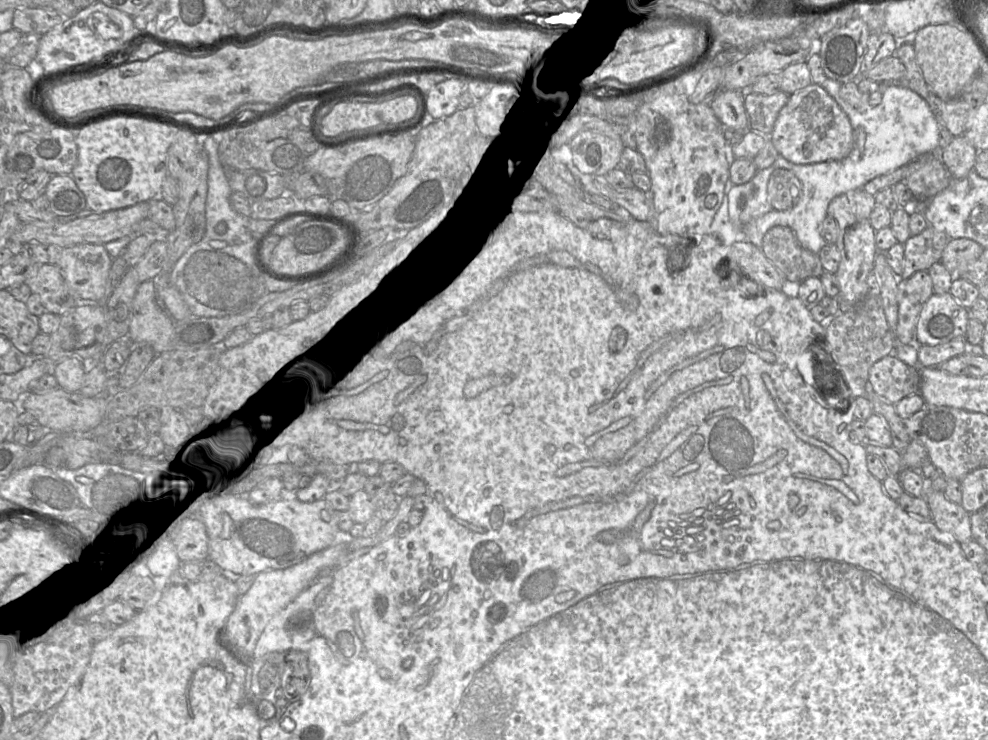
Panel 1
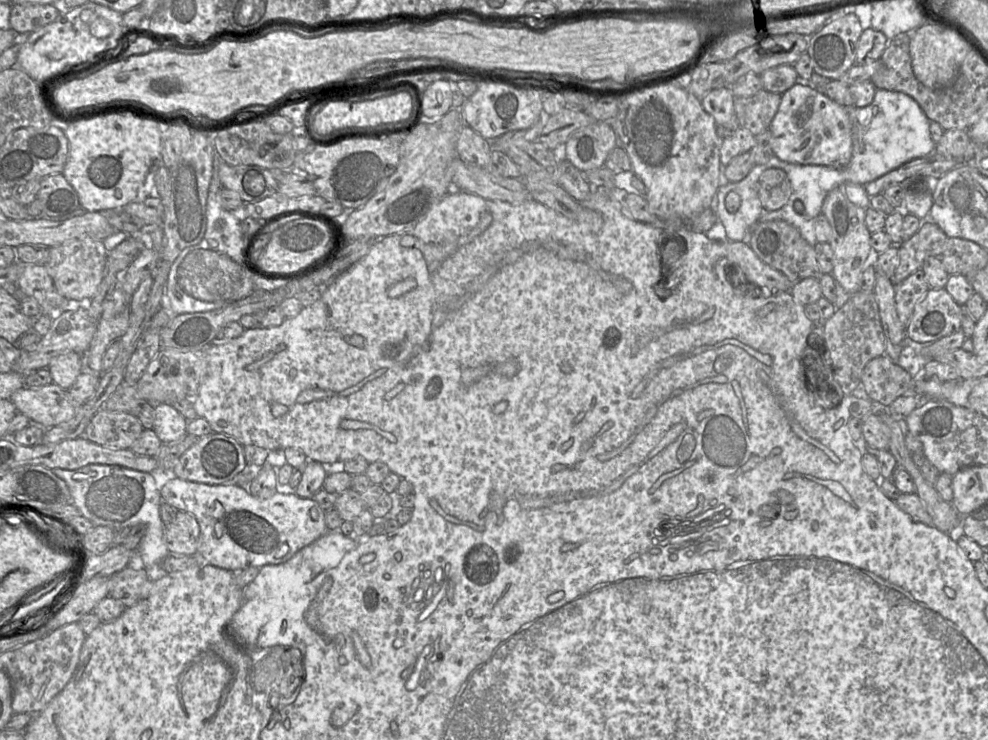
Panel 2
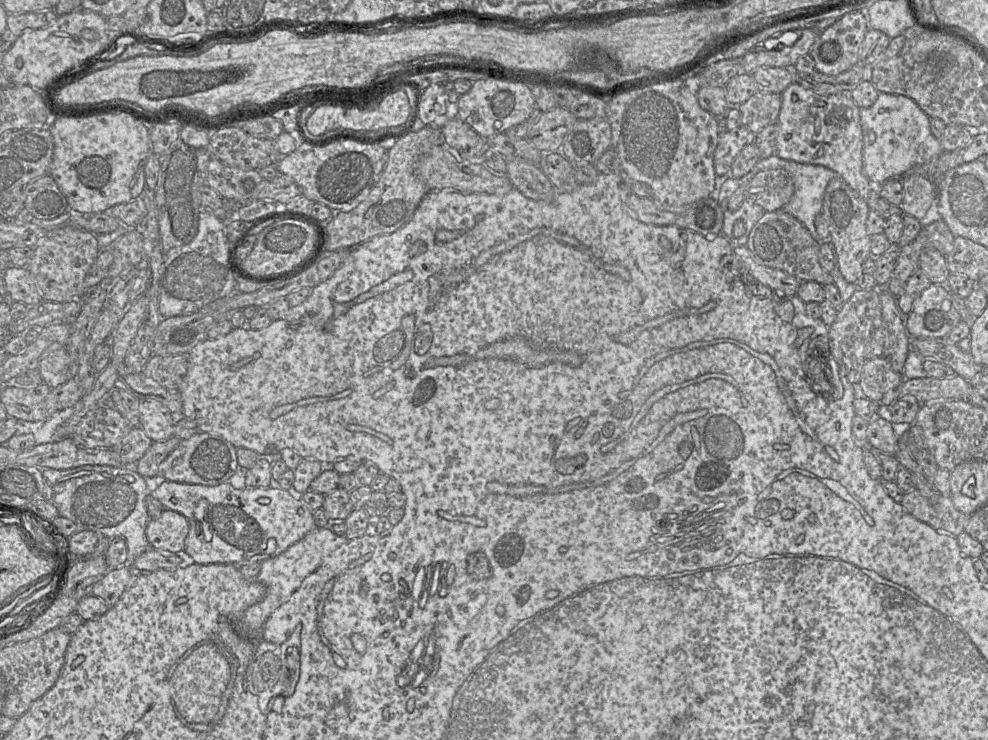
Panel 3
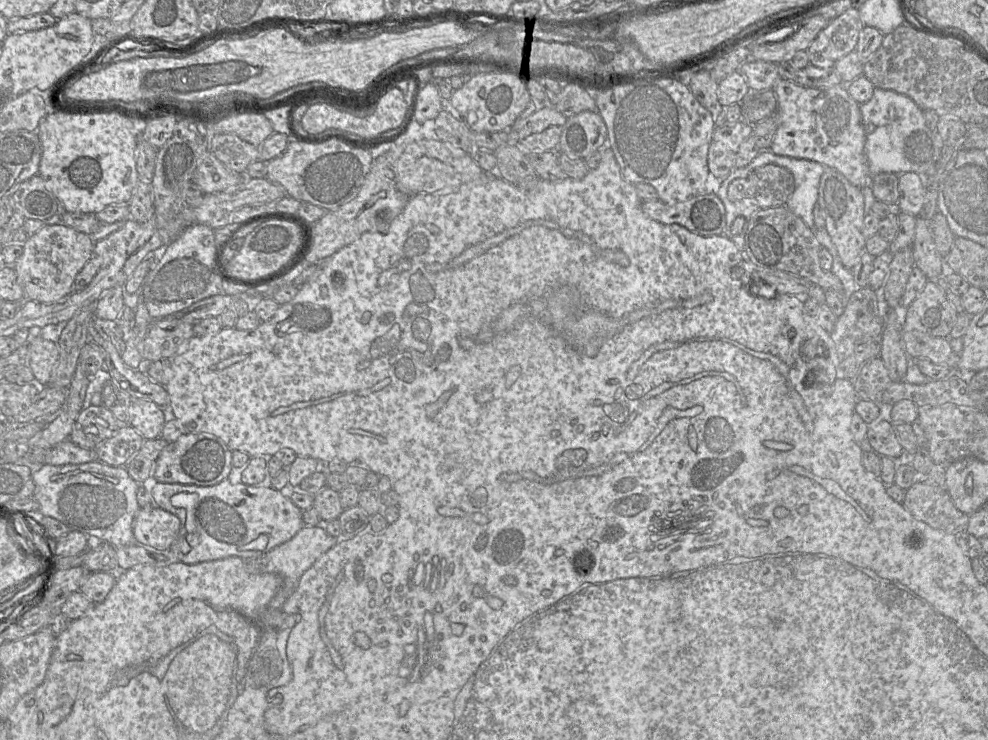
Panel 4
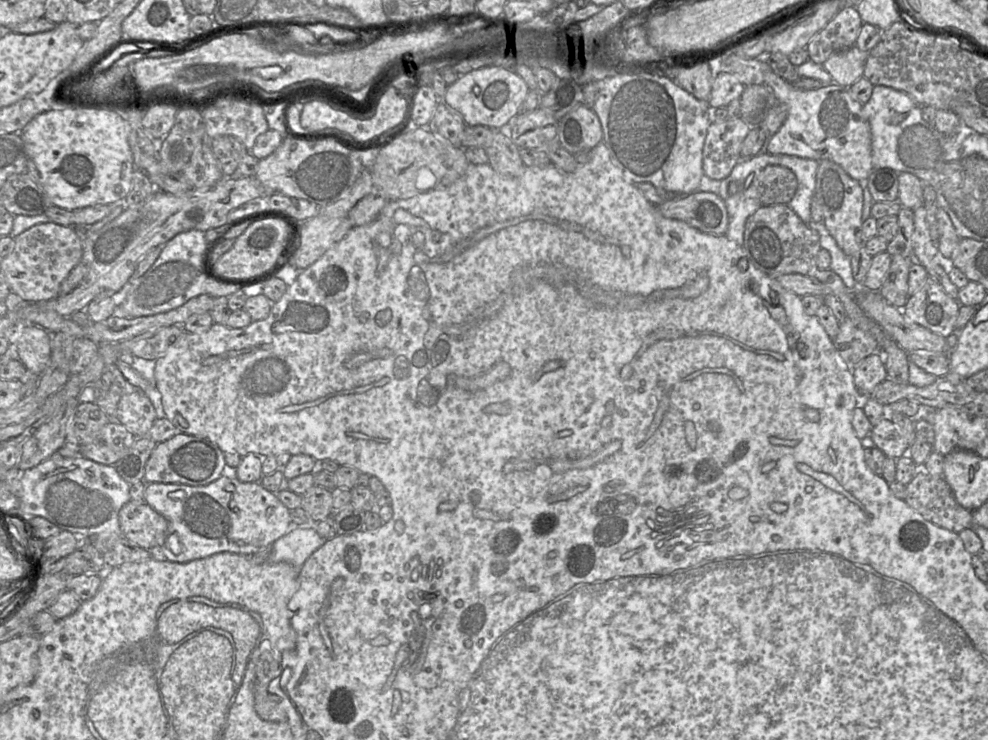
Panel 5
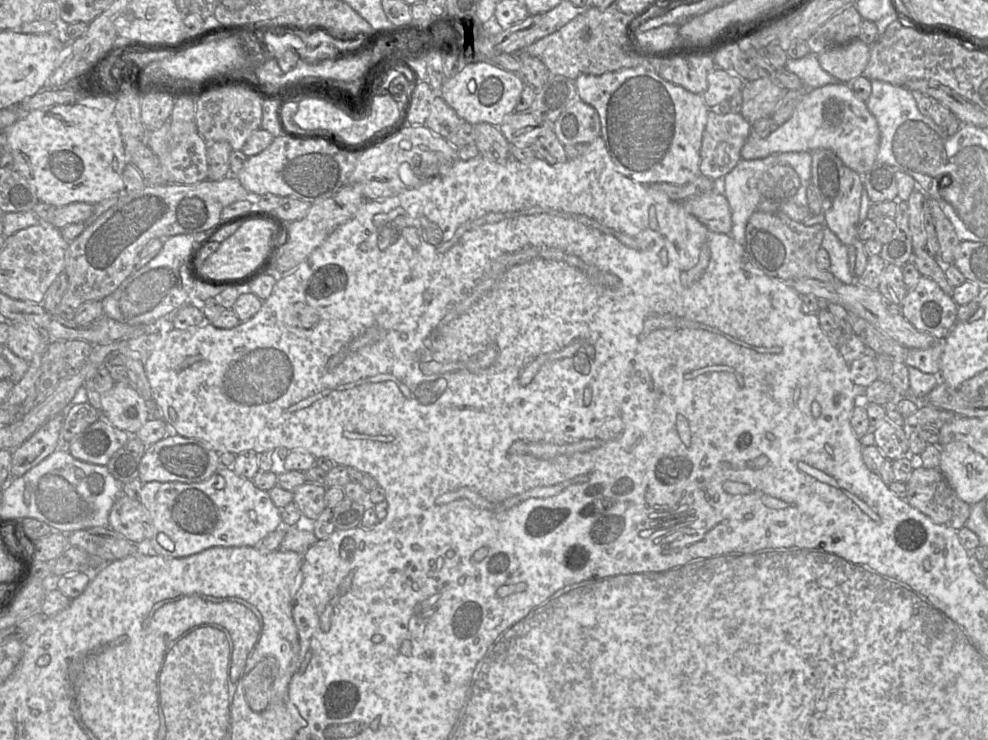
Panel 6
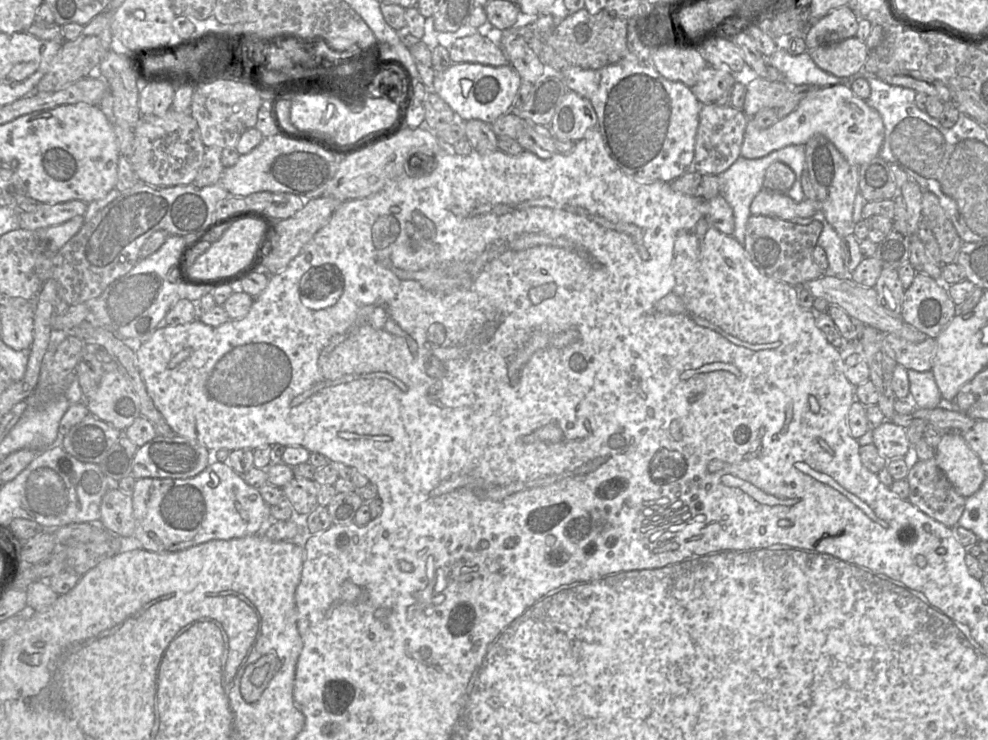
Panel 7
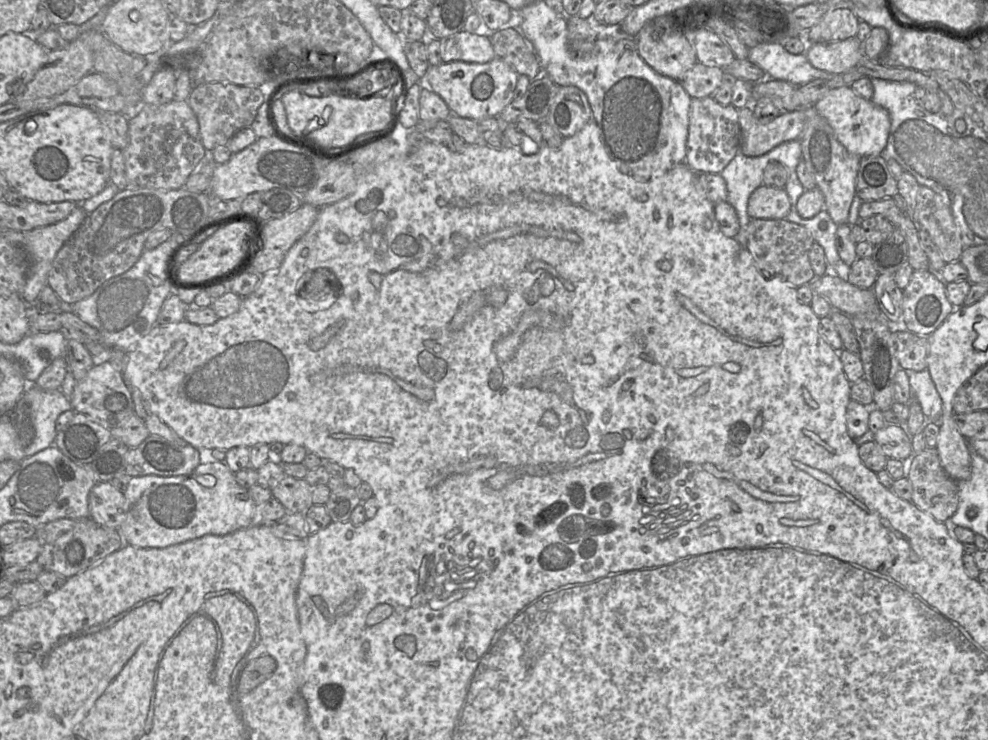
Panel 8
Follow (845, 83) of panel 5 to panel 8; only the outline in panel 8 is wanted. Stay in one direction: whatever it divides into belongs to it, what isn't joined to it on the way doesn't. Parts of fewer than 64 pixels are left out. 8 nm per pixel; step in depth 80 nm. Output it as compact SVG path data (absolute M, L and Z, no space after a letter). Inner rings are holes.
M856 36L843 41L807 43L805 55L812 66L832 74L843 74L855 68L863 54Z

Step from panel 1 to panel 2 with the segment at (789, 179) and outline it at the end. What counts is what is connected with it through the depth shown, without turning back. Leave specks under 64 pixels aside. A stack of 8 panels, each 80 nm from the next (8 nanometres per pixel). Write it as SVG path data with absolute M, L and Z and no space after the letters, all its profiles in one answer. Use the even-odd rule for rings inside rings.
M770 168L758 180L758 197L765 211L776 211L784 207L792 194L791 182L785 171Z

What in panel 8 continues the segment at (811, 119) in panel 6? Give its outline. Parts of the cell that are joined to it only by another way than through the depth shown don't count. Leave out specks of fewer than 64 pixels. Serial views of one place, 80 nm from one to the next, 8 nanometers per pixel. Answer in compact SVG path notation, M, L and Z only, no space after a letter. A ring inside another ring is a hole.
M841 86L827 92L814 108L823 116L837 140L852 154L861 157L880 156L885 149L891 126L889 113L855 93L850 86ZM750 105L738 110L741 152L748 157L766 154L778 145L799 140L804 129L804 110L782 112L769 123L758 121Z

